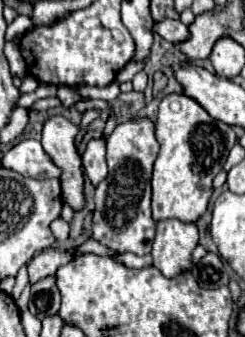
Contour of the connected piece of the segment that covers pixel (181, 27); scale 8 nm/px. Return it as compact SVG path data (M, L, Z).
M166 19L166 21L156 21L154 23L154 33L158 33L162 39L170 41L170 43L180 43L184 39L188 39L188 27L178 21L178 19Z

